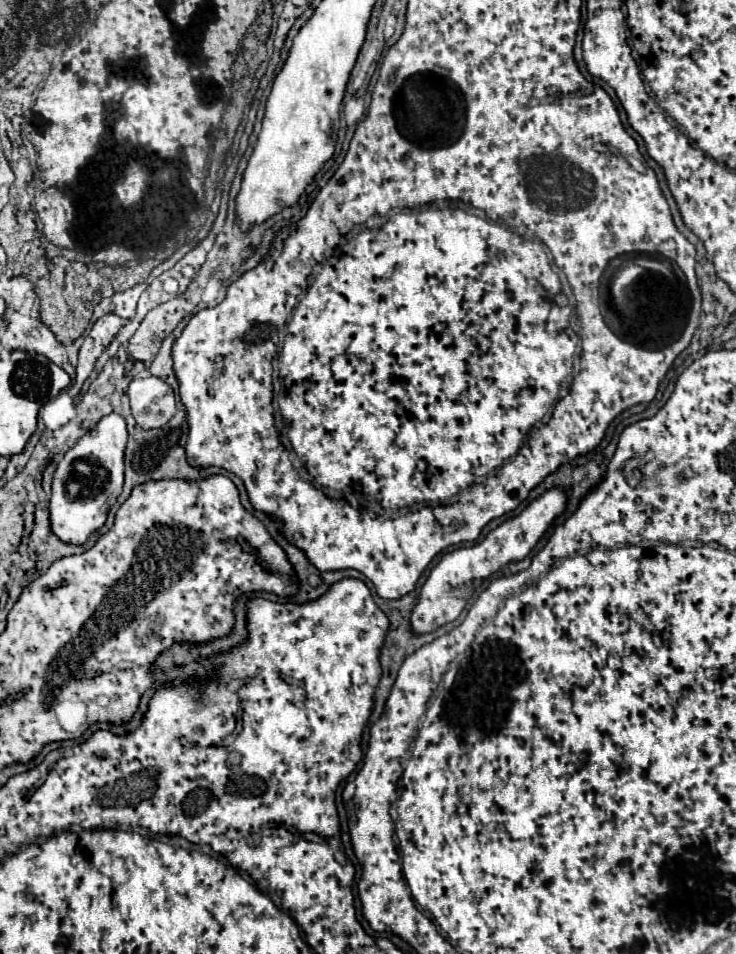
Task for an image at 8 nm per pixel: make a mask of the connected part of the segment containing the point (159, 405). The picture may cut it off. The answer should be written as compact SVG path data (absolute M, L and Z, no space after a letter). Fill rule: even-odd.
M156 376L134 378L128 386L132 416L144 430L162 428L176 412L174 390Z

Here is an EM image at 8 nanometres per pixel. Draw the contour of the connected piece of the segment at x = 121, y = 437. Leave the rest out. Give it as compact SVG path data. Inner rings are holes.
M108 414L60 460L50 498L50 524L60 540L68 544L84 544L86 538L106 522L112 498L116 502L124 484L126 440L128 432L124 418L120 414Z

